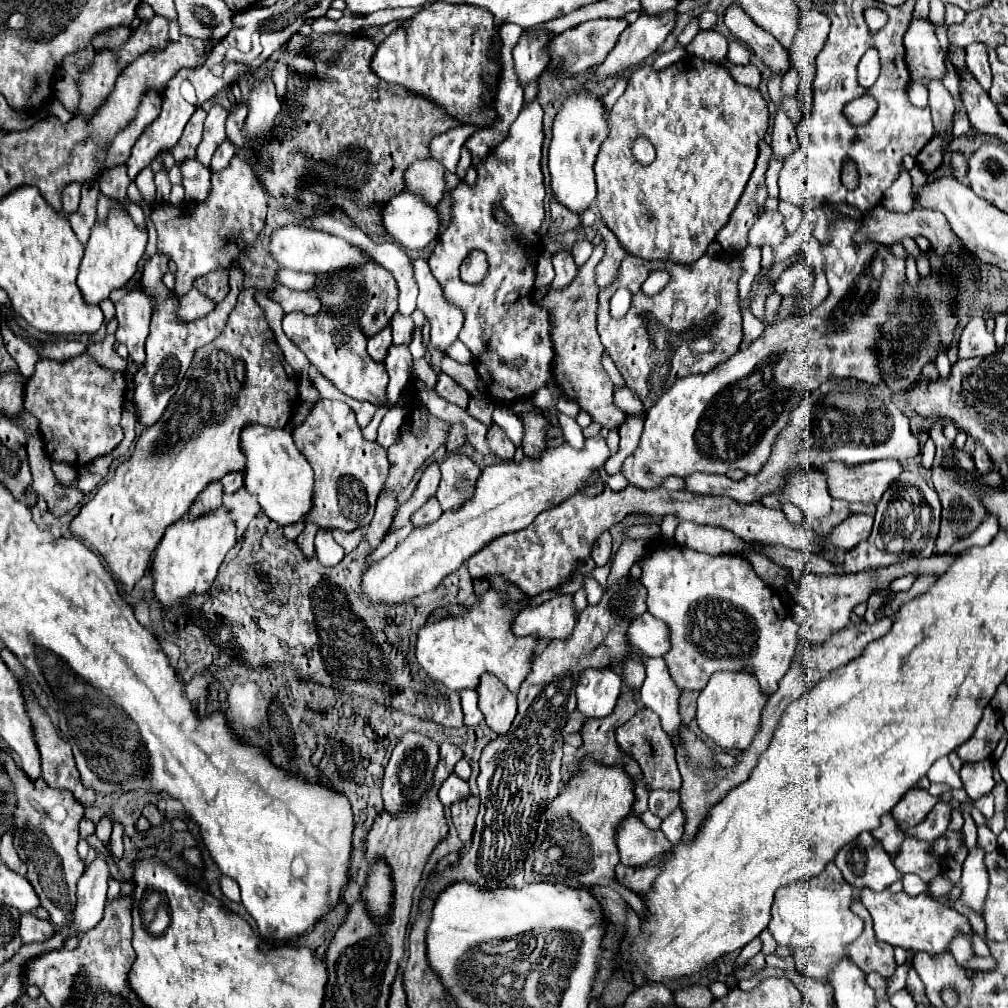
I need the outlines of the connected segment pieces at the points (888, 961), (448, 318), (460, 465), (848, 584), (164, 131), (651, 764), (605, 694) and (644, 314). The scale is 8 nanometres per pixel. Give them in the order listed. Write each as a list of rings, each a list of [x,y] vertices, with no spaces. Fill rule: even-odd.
[[[860,900],[852,904],[852,910],[864,918],[864,932],[860,938],[848,948],[850,958],[862,972],[878,972],[884,978],[890,978],[896,970],[896,960],[894,960],[894,948],[888,946],[886,942],[880,942],[872,930],[872,916],[864,908]]]
[[[414,258],[412,266],[414,266],[416,284],[420,288],[418,308],[426,314],[426,318],[430,318],[432,324],[430,344],[440,352],[446,352],[458,338],[458,332],[462,328],[462,312],[458,306],[446,302],[442,286],[428,268],[428,260]]]
[[[462,452],[448,454],[448,458],[440,464],[440,472],[442,480],[436,498],[442,510],[452,510],[468,500],[472,496],[476,478],[480,476],[480,468]]]
[[[932,554],[928,558],[910,558],[904,562],[896,562],[890,564],[886,568],[880,570],[868,570],[868,572],[858,572],[858,574],[850,574],[850,576],[816,576],[812,570],[806,570],[806,574],[802,576],[800,584],[798,584],[798,602],[808,610],[808,620],[806,624],[800,628],[800,638],[808,644],[822,644],[828,638],[832,638],[832,634],[836,634],[838,630],[842,630],[852,614],[852,608],[858,602],[866,602],[872,590],[888,590],[890,580],[906,576],[906,574],[914,574],[914,576],[924,576],[924,574],[934,574],[940,576],[944,570],[948,570],[948,566],[956,560],[954,554]]]
[[[182,80],[176,82],[174,88],[172,88],[170,82],[168,82],[168,86],[166,86],[166,90],[164,90],[164,94],[162,94],[162,98],[164,98],[162,114],[144,130],[144,134],[138,138],[136,146],[132,148],[130,160],[126,162],[126,166],[128,166],[128,176],[130,176],[132,180],[136,178],[136,174],[138,174],[142,168],[150,166],[150,162],[160,154],[160,150],[170,150],[170,148],[180,140],[184,126],[186,126],[186,122],[190,120],[190,114],[196,110],[196,106],[192,106],[190,102],[186,102],[186,100],[182,98],[182,94],[180,94],[180,84],[182,84]]]
[[[640,708],[626,724],[622,724],[616,730],[616,742],[622,752],[634,756],[634,760],[640,764],[648,790],[658,790],[658,788],[680,790],[682,788],[682,776],[680,776],[678,764],[676,764],[676,750],[672,746],[670,736],[662,730],[660,718],[654,710]]]
[[[586,668],[580,674],[576,696],[578,712],[584,718],[604,718],[608,716],[621,694],[623,680],[608,668]]]
[[[628,254],[622,264],[620,264],[620,274],[618,280],[600,290],[600,302],[598,302],[598,334],[602,338],[602,344],[608,348],[614,364],[618,366],[620,374],[624,376],[626,386],[638,394],[642,400],[644,412],[658,402],[658,398],[680,378],[680,376],[690,376],[690,374],[706,374],[708,370],[716,368],[718,364],[726,362],[740,346],[742,342],[742,316],[740,316],[740,306],[738,306],[738,278],[742,274],[740,260],[736,256],[730,258],[710,258],[704,254],[700,260],[694,264],[682,266],[682,264],[672,264],[672,262],[648,262],[642,258],[636,258]],[[664,268],[670,272],[670,282],[668,286],[656,294],[656,296],[644,296],[640,292],[642,282],[648,278],[650,270]],[[616,288],[628,288],[632,290],[632,308],[622,320],[614,320],[610,316],[610,298],[616,292]]]

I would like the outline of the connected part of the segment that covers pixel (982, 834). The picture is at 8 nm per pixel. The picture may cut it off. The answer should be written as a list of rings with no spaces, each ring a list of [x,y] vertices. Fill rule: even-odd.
[[[977,827],[977,834],[977,844],[984,850],[984,852],[989,853],[998,848],[997,836],[988,827]]]

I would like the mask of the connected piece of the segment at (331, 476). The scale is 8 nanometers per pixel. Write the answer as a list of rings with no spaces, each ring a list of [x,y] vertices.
[[[318,400],[312,410],[308,412],[306,420],[294,428],[292,438],[298,450],[306,456],[306,460],[314,468],[316,486],[314,486],[314,504],[312,510],[306,514],[306,520],[318,524],[320,528],[340,528],[340,530],[356,530],[368,526],[374,516],[374,506],[378,500],[384,482],[388,480],[388,452],[376,440],[366,440],[362,436],[362,428],[356,426],[356,416],[348,406],[340,400]]]

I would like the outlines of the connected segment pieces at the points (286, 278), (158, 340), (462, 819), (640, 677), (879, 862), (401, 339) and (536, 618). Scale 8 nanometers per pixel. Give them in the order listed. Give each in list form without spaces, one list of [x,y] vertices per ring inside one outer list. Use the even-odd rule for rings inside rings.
[[[280,268],[276,272],[276,280],[282,282],[284,286],[292,288],[292,290],[310,290],[316,282],[314,274],[304,274],[304,272],[294,272],[294,270],[286,270],[286,268]]]
[[[154,254],[146,266],[144,266],[144,274],[140,278],[140,286],[144,292],[150,294],[152,302],[154,302],[154,312],[152,312],[152,324],[150,324],[150,336],[146,340],[146,362],[144,366],[136,372],[134,376],[134,384],[136,384],[136,392],[134,392],[134,414],[136,420],[142,426],[152,426],[164,412],[164,408],[168,406],[170,398],[176,394],[180,380],[184,378],[194,352],[202,346],[206,346],[208,342],[212,342],[216,336],[220,336],[220,330],[224,330],[224,322],[228,322],[228,314],[232,312],[232,308],[236,306],[236,298],[242,290],[242,282],[244,282],[244,270],[240,268],[238,262],[232,264],[230,268],[230,292],[224,298],[224,302],[218,304],[218,310],[214,310],[210,316],[192,320],[192,322],[184,322],[180,318],[176,318],[176,310],[180,304],[180,298],[168,290],[162,282],[164,274],[166,274],[166,266],[168,258],[162,254]]]
[[[468,796],[466,800],[460,800],[460,802],[452,804],[450,810],[452,810],[452,824],[458,832],[464,848],[468,848],[470,840],[472,840],[474,820],[476,820],[476,814],[478,814],[478,798]]]
[[[626,660],[624,662],[624,682],[630,688],[640,688],[644,682],[644,666],[638,660]]]
[[[870,832],[860,834],[844,850],[840,850],[834,862],[844,880],[856,888],[884,890],[902,878],[886,850],[880,842],[876,842],[876,838],[872,838]]]
[[[396,312],[396,314],[392,316],[390,328],[392,328],[394,344],[404,344],[404,342],[408,342],[408,338],[410,338],[410,334],[412,334],[412,328],[414,328],[414,324],[412,324],[412,318],[408,318],[408,316],[402,316],[400,312]]]
[[[560,594],[552,600],[542,602],[540,606],[522,610],[512,620],[512,634],[546,638],[546,640],[564,640],[572,634],[576,624],[576,612],[570,604],[570,596]]]

